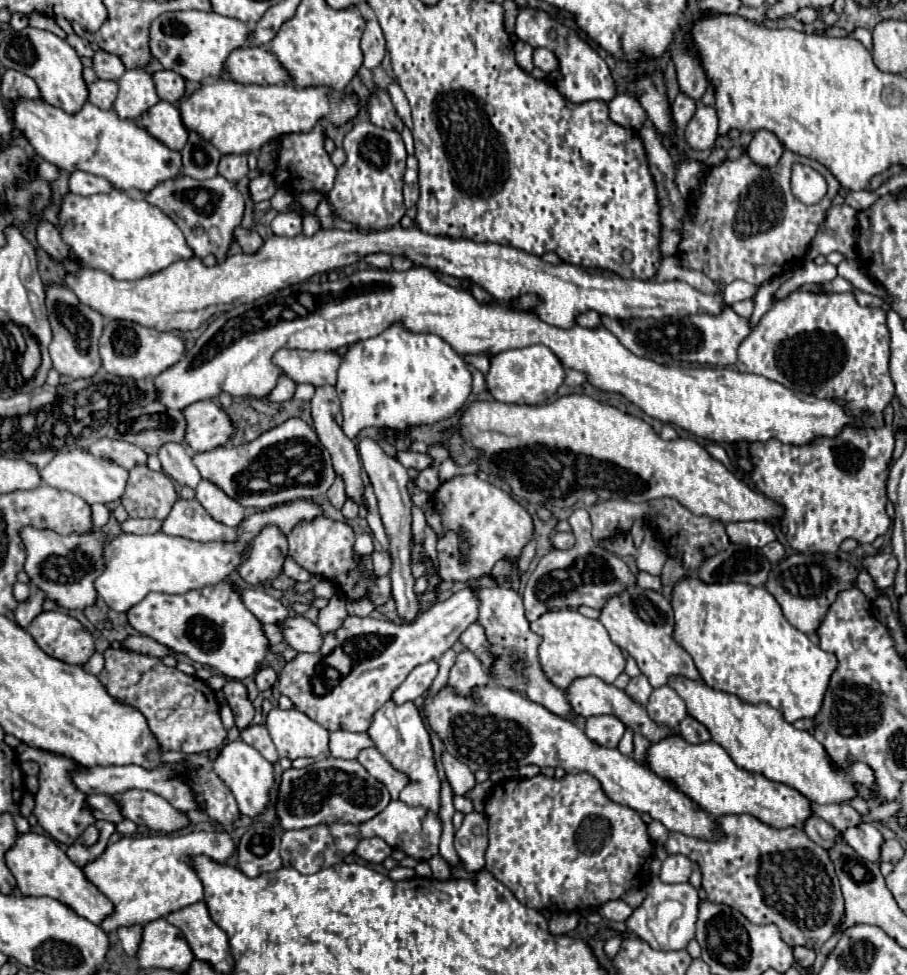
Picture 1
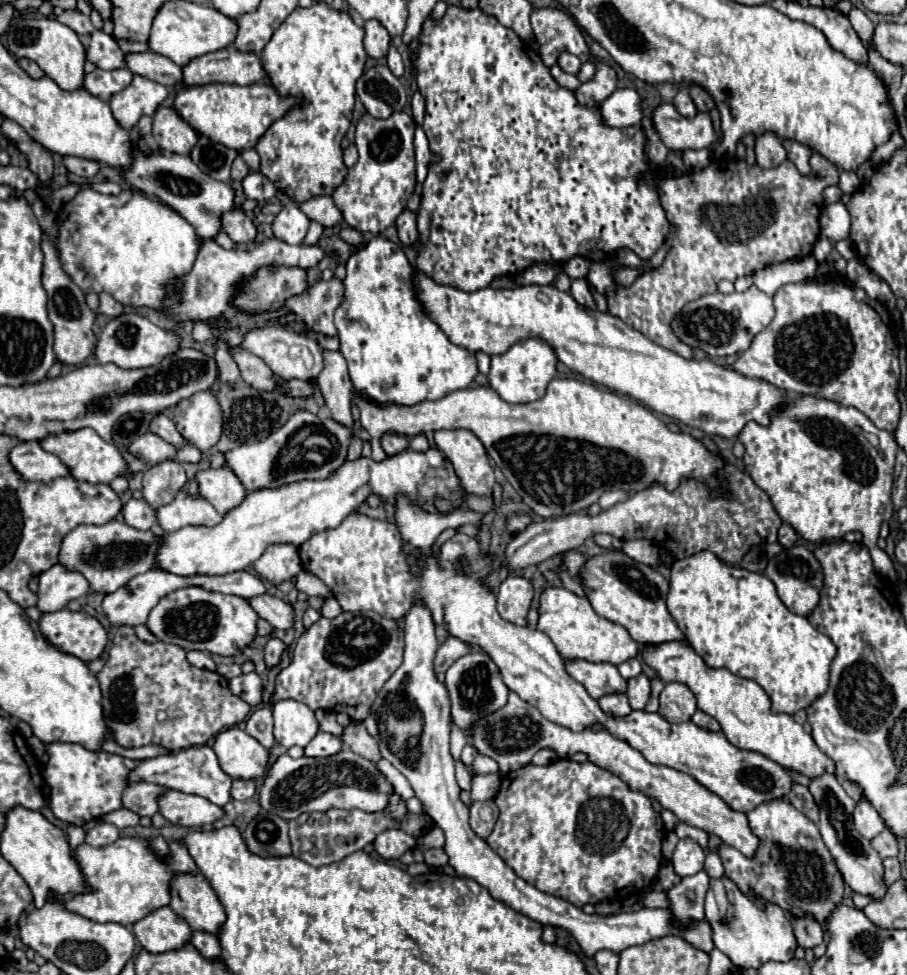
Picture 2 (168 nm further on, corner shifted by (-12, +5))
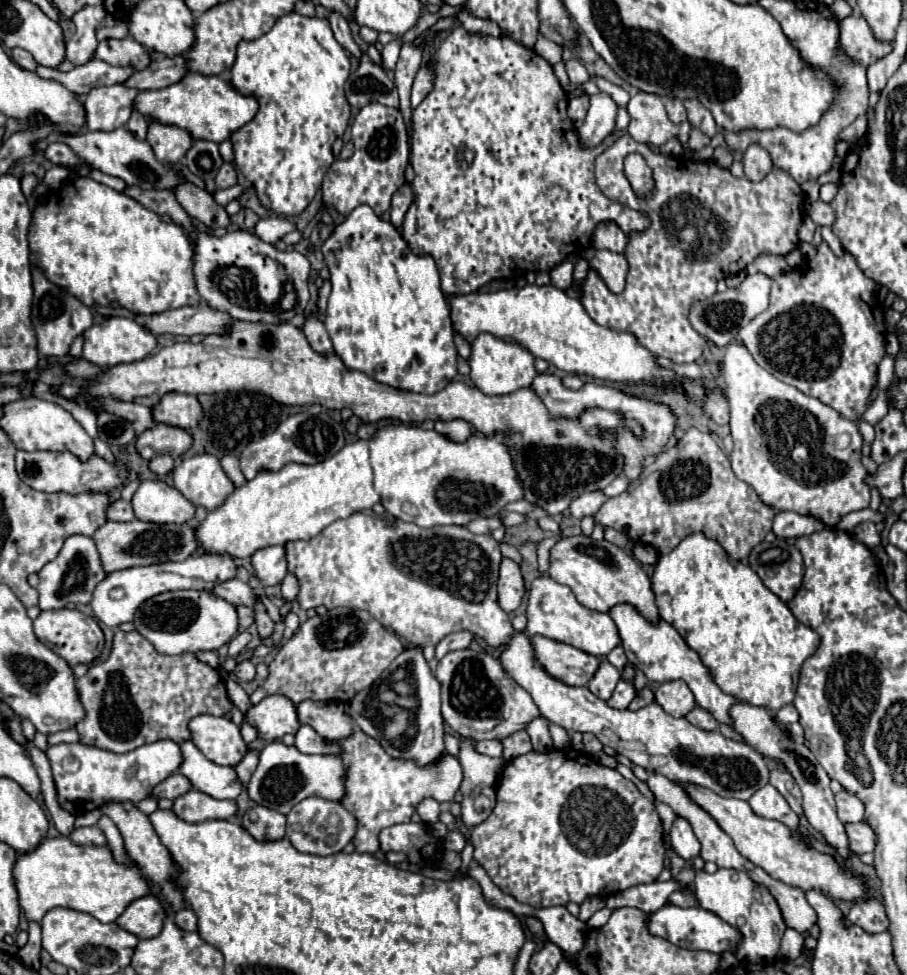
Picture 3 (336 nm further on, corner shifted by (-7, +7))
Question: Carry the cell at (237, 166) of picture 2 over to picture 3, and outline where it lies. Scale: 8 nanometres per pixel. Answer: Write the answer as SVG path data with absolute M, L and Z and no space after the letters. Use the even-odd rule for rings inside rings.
M224 162L222 168L216 174L216 186L228 188L228 186L234 186L234 184L236 184L236 168L234 168L234 164Z

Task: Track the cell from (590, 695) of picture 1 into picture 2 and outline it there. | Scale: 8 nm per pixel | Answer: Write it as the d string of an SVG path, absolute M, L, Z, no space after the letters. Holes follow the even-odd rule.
M565 660L565 670L571 678L583 684L595 700L609 692L625 692L627 682L621 678L619 670L609 662L587 662L587 660Z

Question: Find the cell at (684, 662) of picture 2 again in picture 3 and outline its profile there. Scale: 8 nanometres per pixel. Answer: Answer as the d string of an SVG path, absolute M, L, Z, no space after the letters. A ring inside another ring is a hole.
M622 604L622 606L614 606L610 610L612 620L618 626L620 638L622 638L622 648L628 656L628 662L634 664L636 668L640 668L648 680L652 682L668 682L668 680L684 680L688 684L688 688L692 690L692 694L696 696L696 704L710 712L718 724L726 724L732 726L732 718L728 718L728 706L732 706L732 702L740 702L736 700L732 694L724 694L720 690L720 686L716 686L712 672L700 662L700 656L684 642L684 638L664 620L660 620L656 626L650 624L648 620L644 620L632 606Z

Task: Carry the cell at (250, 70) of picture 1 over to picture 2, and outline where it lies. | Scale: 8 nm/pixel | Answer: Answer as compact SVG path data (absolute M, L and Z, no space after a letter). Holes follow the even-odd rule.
M233 46L193 58L189 64L183 66L185 86L199 86L199 84L211 84L211 82L253 84L265 78L267 74L261 68L259 56L237 52Z

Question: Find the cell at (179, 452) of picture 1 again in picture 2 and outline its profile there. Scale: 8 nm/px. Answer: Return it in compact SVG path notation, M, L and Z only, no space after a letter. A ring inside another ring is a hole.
M157 414L157 416L153 416L153 420L149 424L149 430L153 434L161 436L163 440L171 442L177 448L183 448L183 444L185 444L183 436L177 432L177 428L175 428L175 424L173 424L173 420L171 420L169 414Z

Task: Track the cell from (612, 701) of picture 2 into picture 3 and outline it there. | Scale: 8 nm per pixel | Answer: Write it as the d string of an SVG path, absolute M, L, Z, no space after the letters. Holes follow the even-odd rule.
M604 658L602 660L602 666L598 668L598 672L594 674L594 678L588 682L588 690L594 694L594 696L598 696L598 698L602 698L602 700L608 700L610 696L612 696L612 690L616 688L616 684L618 684L618 680L620 680L620 672Z

